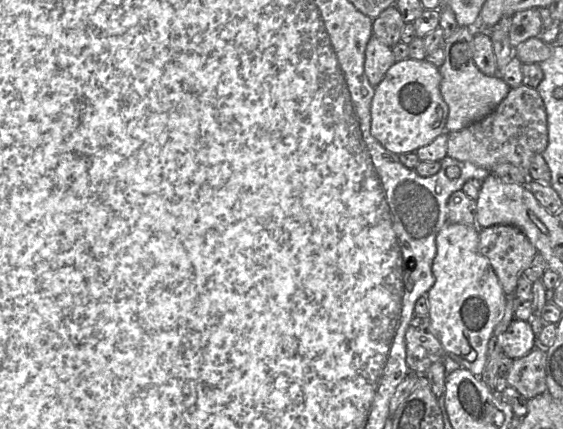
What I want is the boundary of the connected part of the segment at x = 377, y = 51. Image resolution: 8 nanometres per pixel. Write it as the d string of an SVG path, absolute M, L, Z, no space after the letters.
M375 35L367 44L364 69L367 79L373 87L383 80L389 68L396 62L391 47Z

